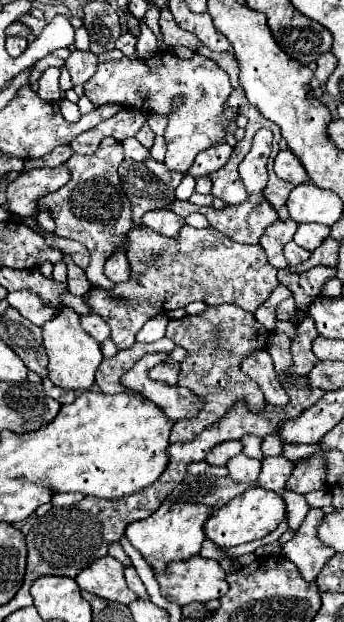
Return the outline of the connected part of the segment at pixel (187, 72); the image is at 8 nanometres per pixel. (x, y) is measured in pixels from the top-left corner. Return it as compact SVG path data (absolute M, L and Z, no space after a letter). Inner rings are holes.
M158 52L148 60L124 56L120 60L102 62L98 64L96 74L84 86L84 94L96 106L118 102L124 108L136 108L154 114L170 114L164 132L168 144L164 164L166 168L182 174L186 174L198 152L226 140L226 126L230 126L230 122L226 122L226 112L222 106L228 100L230 92L230 78L216 62L204 56L192 56L190 60L182 60L174 52L164 52L164 60ZM174 94L184 96L184 106L176 112L172 112Z

